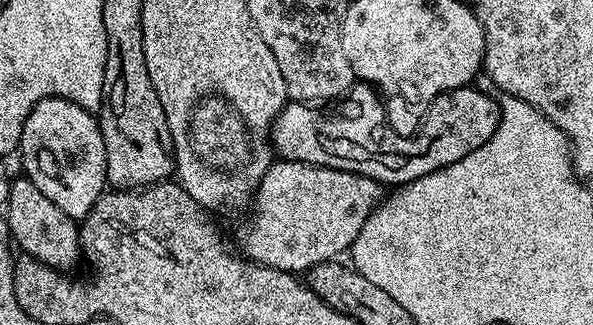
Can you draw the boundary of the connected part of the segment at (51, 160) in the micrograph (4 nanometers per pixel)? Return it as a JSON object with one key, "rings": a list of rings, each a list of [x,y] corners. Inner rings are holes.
{"rings":[[[48,97],[35,103],[23,123],[20,153],[24,176],[68,217],[85,218],[106,192],[105,140],[98,118],[67,99]]]}

